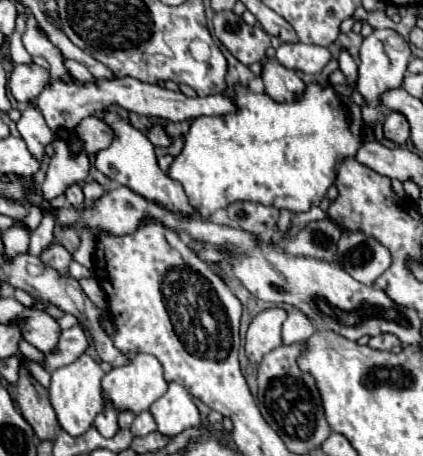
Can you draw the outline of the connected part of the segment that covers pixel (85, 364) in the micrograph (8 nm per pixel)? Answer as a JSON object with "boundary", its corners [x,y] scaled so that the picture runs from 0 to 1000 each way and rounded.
{"boundary":[[[194,779],[184,783],[184,792],[156,800],[156,805],[137,805],[123,818],[123,840],[118,840],[118,884],[137,910],[137,928],[142,936],[170,954],[170,958],[189,958],[194,950],[203,950],[217,932],[227,910],[241,901],[241,866],[236,866],[236,836],[246,827],[246,814],[236,809],[236,800],[213,783],[213,779]]]}

